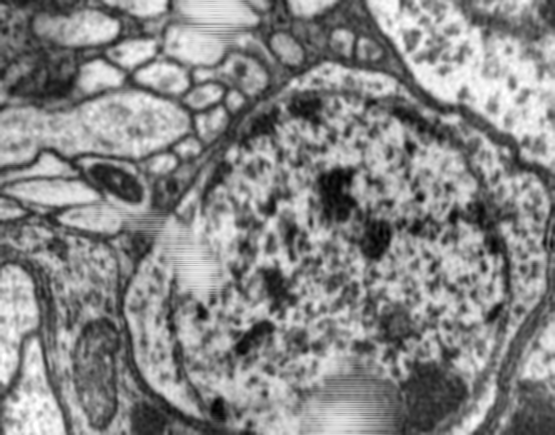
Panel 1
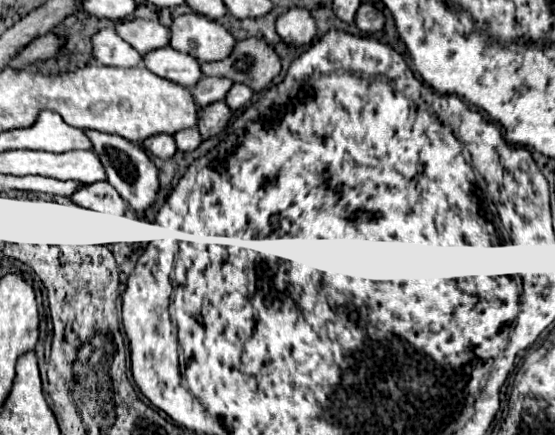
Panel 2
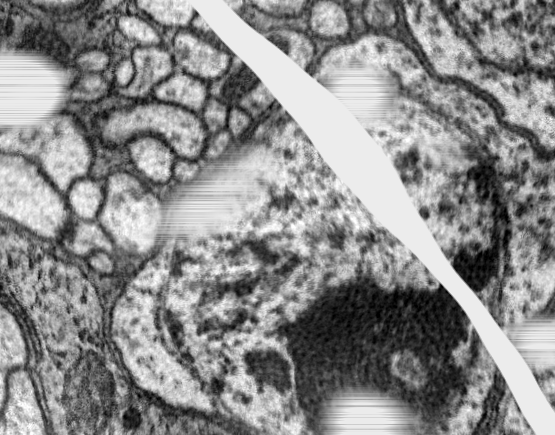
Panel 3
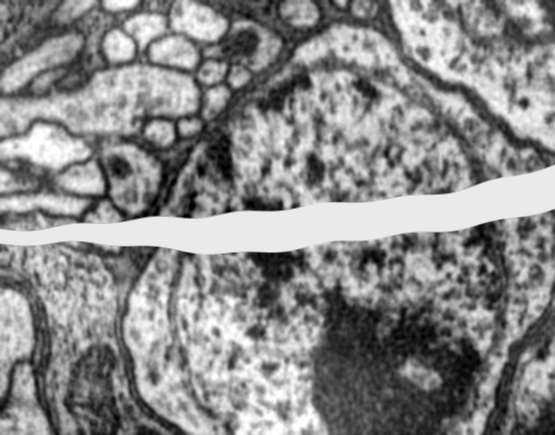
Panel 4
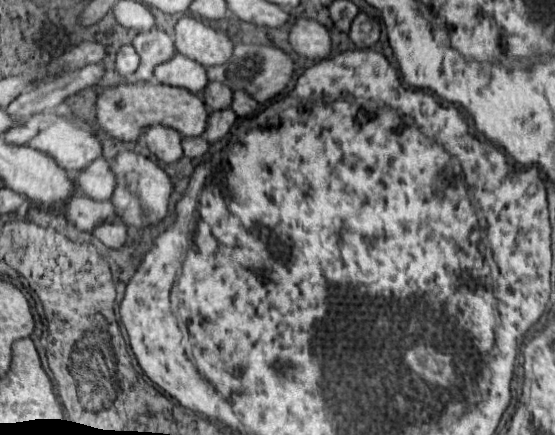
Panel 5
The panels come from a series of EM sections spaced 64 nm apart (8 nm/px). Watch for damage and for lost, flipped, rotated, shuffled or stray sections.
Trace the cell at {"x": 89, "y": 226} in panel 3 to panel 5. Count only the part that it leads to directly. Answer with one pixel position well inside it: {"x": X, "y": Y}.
{"x": 85, "y": 213}

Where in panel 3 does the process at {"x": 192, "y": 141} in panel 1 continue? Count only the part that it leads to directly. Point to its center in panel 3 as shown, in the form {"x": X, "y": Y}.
{"x": 186, "y": 172}

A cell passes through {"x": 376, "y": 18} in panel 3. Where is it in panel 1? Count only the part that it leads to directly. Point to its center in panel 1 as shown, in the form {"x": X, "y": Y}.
{"x": 368, "y": 51}

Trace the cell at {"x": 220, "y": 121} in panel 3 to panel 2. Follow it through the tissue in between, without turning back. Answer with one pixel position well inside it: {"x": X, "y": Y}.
{"x": 209, "y": 90}

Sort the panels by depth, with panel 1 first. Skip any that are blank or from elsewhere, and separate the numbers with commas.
1, 2, 4, 5, 3

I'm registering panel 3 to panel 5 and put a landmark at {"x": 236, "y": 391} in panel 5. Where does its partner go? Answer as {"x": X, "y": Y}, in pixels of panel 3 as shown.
{"x": 221, "y": 384}

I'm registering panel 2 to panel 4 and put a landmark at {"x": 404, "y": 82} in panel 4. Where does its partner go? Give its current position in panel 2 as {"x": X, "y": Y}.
{"x": 407, "y": 91}

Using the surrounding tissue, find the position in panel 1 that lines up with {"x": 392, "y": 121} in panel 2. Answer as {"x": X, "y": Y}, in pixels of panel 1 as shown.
{"x": 392, "y": 137}

